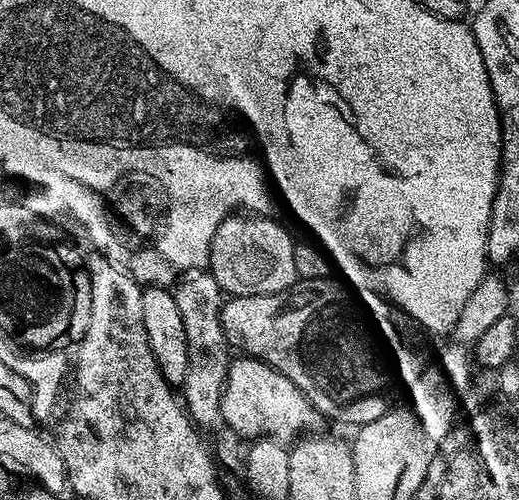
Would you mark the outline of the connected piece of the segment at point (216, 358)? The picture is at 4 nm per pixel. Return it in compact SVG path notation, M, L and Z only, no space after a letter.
M210 268L185 271L177 278L173 292L177 299L177 308L181 311L185 340L189 343L189 371L185 371L181 401L188 417L196 426L204 430L211 429L215 424L218 426L223 419L221 395L233 360L232 347L225 339L225 331L221 327L225 294L217 279L213 279Z

